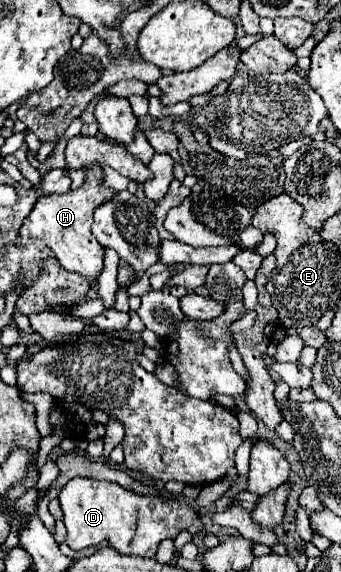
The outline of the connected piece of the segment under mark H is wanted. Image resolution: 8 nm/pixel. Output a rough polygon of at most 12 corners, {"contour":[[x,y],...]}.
{"contour":[[100,165],[82,187],[36,201],[20,227],[64,269],[96,279],[104,249],[94,207],[112,199]]}

